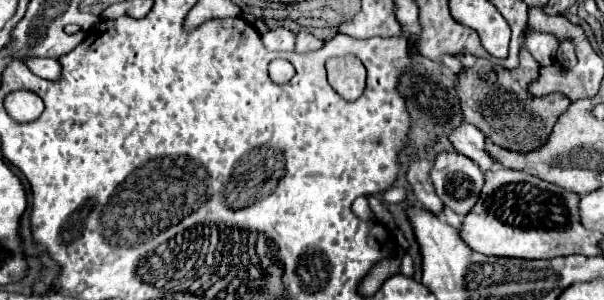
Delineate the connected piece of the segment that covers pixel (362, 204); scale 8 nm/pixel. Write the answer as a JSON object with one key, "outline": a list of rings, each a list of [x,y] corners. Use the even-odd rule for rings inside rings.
{"outline":[[[360,196],[360,198],[354,200],[352,212],[354,212],[360,220],[364,220],[364,222],[374,222],[374,220],[376,220],[376,217],[368,204],[368,200],[366,200],[366,196]]]}

